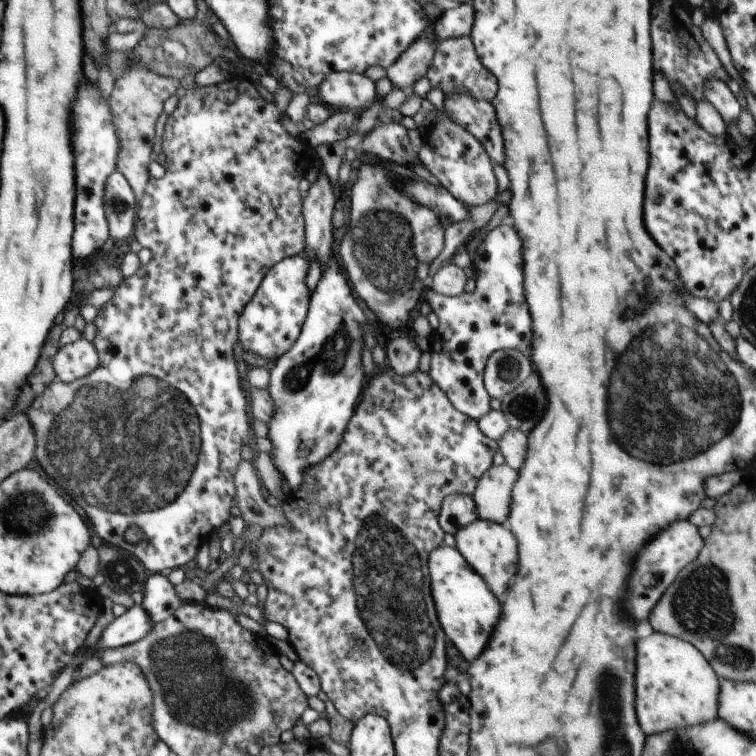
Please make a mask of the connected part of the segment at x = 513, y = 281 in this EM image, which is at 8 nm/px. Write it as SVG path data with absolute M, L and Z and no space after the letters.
M496 226L482 238L482 242L478 244L478 250L472 254L472 260L474 260L472 266L474 266L474 276L476 276L476 288L473 292L464 292L459 296L445 296L428 288L426 290L428 294L424 294L424 297L427 312L436 314L439 320L438 327L429 337L431 362L428 376L446 394L456 410L477 422L491 410L491 397L483 382L488 358L491 358L498 349L517 349L529 356L532 352L533 325L523 286L524 246L522 246L520 234L511 226Z

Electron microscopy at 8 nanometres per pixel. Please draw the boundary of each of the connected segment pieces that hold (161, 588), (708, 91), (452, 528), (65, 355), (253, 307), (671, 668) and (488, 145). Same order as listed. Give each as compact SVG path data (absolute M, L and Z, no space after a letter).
M167 573L149 574L144 586L144 600L141 606L148 612L152 624L158 624L172 617L184 603L176 595L175 586L166 575Z
M718 78L706 80L704 82L704 97L720 112L726 126L738 120L741 105L728 88L726 82L722 82Z
M448 494L444 498L439 513L441 530L446 534L456 534L460 528L468 526L478 517L472 497L464 494Z
M83 337L76 342L61 346L53 360L53 368L57 379L64 383L70 383L76 378L90 374L98 366L98 352L95 344L88 342Z
M305 255L284 258L264 276L258 290L238 322L238 339L244 351L253 352L262 358L276 360L286 354L300 335L304 320L307 319L311 292L306 286L306 275L311 260Z
M654 632L638 640L636 652L636 714L645 736L719 718L720 679L690 642Z
M454 92L446 96L444 110L484 146L493 164L504 164L502 132L490 101L472 98L468 92Z

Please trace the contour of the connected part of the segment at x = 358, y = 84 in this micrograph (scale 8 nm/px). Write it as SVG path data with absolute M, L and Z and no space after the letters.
M334 72L318 86L318 96L326 106L354 110L358 114L376 102L374 81L364 74Z

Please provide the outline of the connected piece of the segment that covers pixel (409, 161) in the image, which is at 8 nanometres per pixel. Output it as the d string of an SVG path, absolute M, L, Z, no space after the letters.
M400 123L378 124L372 128L372 132L364 136L360 150L410 168L419 160L416 139Z

